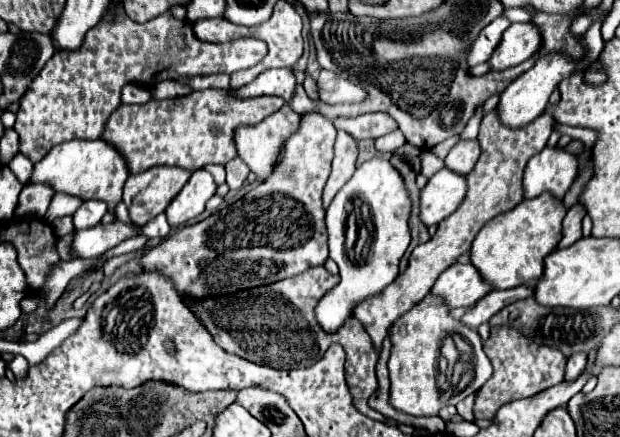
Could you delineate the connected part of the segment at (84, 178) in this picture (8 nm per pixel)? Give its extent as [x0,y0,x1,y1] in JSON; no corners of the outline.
[30,139,130,215]

